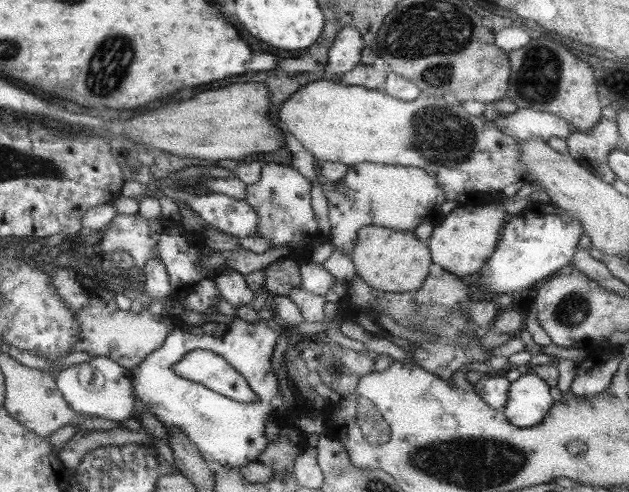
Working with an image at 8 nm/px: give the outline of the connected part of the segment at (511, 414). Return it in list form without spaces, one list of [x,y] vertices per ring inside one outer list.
[[[524,370],[508,387],[508,399],[503,410],[509,422],[521,428],[534,427],[542,422],[553,407],[550,388],[541,376]]]

